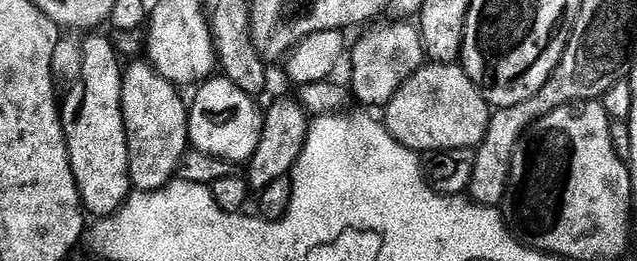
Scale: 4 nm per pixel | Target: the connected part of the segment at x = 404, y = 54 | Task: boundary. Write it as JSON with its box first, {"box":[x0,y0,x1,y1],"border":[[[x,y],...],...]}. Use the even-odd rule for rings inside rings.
{"box":[348,21,426,109],"border":[[[393,21],[386,31],[369,31],[357,44],[352,44],[353,68],[349,71],[348,86],[354,100],[361,102],[365,109],[384,108],[386,103],[399,93],[405,80],[426,62],[418,24],[413,21]]]}

